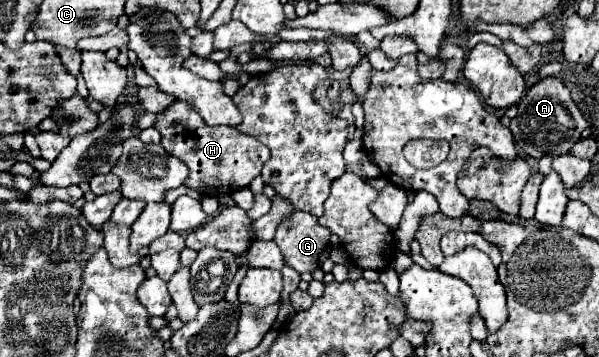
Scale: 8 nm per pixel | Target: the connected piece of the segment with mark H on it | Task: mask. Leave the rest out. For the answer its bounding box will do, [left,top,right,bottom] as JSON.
[154,102,270,194]

